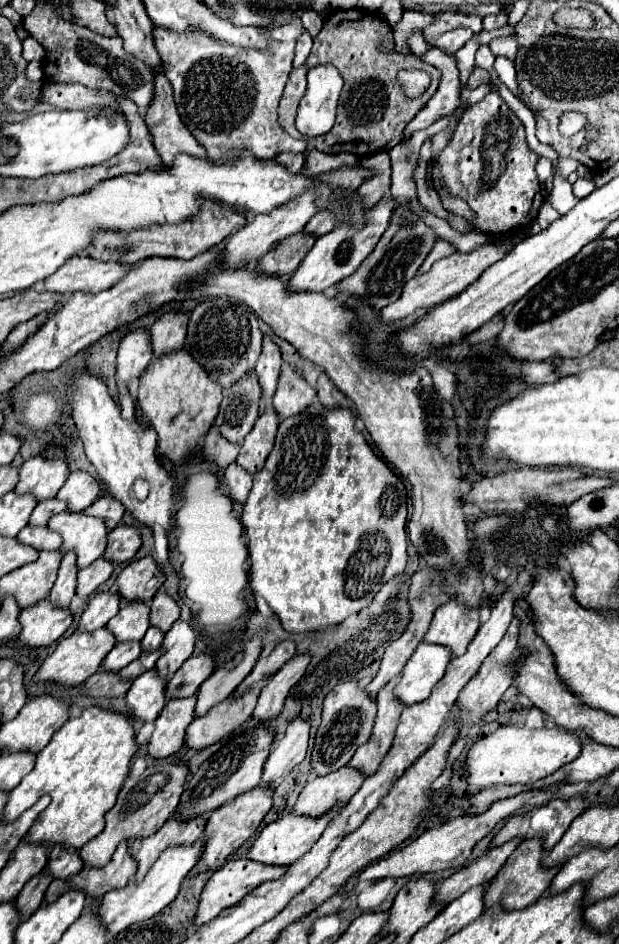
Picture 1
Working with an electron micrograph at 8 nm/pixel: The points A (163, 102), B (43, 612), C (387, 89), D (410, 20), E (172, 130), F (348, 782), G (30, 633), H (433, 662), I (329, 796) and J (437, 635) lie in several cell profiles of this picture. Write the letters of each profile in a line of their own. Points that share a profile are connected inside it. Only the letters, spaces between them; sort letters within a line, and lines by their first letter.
A E
B G
C
D
F I
H
J

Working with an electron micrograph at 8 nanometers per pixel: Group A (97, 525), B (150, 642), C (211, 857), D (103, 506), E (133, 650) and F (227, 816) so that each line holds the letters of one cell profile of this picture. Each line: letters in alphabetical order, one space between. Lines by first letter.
A
B
C F
D
E

